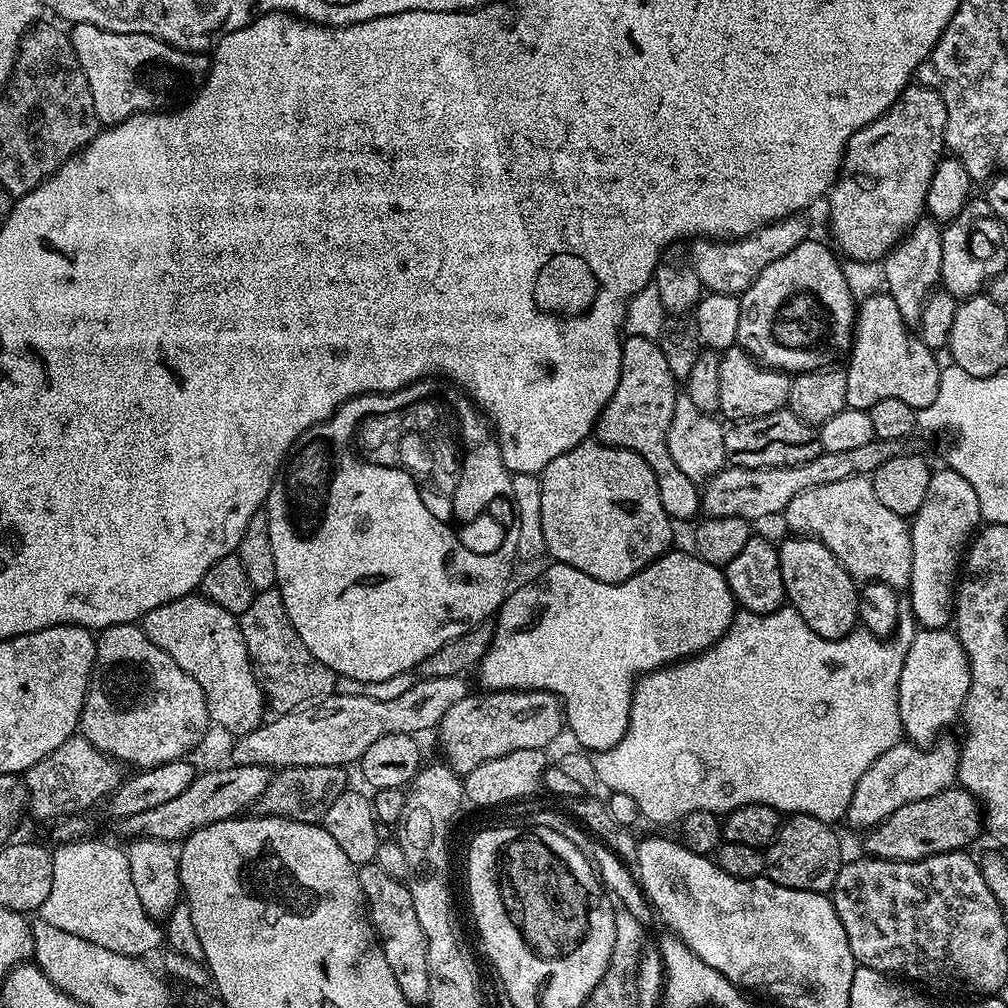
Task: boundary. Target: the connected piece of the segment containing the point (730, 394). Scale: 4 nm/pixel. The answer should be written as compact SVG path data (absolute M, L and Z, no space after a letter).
M739 346L728 348L725 352L720 353L718 379L719 415L728 422L753 420L781 411L787 405L792 385L792 376L789 373L778 372L774 368L765 368Z

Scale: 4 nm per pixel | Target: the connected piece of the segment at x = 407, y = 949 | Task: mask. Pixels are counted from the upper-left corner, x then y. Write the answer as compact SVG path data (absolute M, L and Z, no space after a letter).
M374 862L361 864L358 868L360 885L364 891L366 911L372 926L380 938L380 945L386 954L386 962L398 982L398 990L402 990L402 998L410 1006L427 1005L430 994L430 978L426 970L426 934L422 934L422 926L418 926L418 918L414 914L414 902L410 898L407 883L390 878Z

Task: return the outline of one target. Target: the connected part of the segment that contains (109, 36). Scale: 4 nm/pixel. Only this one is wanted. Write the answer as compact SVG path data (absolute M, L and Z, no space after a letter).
M72 24L70 35L74 54L82 66L82 74L86 74L86 82L90 82L90 98L94 98L96 116L104 126L120 124L140 112L164 110L177 102L187 101L204 87L208 77L210 60L205 53L184 52L181 48L175 48L173 44L167 44L153 36L111 32L93 24Z

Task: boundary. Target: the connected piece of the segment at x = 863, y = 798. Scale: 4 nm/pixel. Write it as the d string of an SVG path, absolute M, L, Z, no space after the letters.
M937 739L930 750L911 742L890 746L890 750L886 750L886 754L877 758L870 770L858 778L858 786L854 786L854 794L850 798L847 823L852 823L856 828L871 830L890 818L894 810L953 787L957 783L956 767L960 761L960 750L957 741L944 739Z

